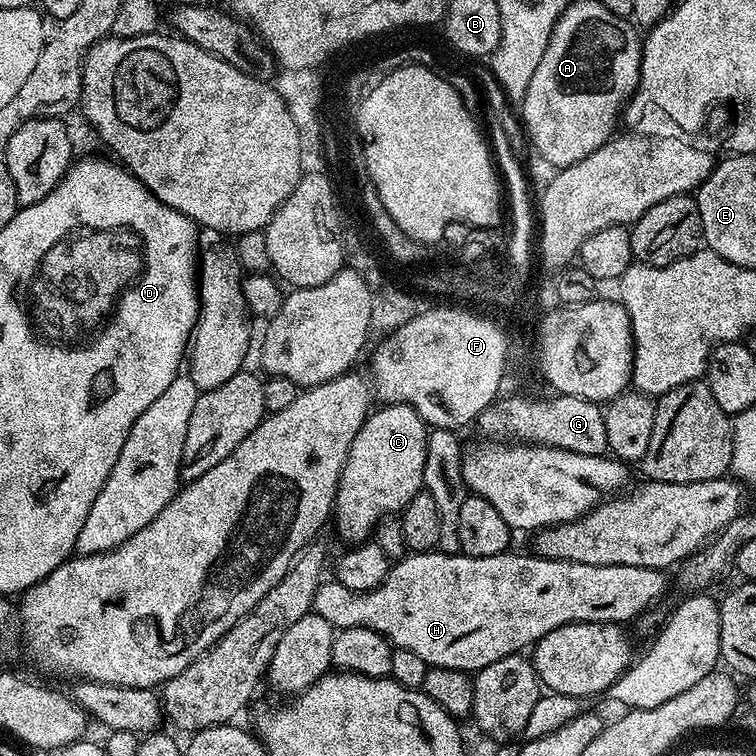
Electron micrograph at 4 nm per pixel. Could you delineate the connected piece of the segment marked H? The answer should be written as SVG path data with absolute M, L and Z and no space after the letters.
M433 550L431 552L405 554L389 567L388 577L377 588L369 592L355 592L339 584L335 578L325 579L320 583L318 590L314 594L312 611L317 612L322 618L326 618L326 622L330 622L330 626L337 630L341 628L369 628L370 630L374 630L387 638L393 649L401 648L402 650L410 650L414 654L418 654L418 658L422 658L422 662L426 662L431 667L449 668L450 670L475 674L502 658L513 654L520 654L525 650L531 649L542 637L550 634L550 630L558 630L558 626L585 624L586 622L624 626L627 625L627 620L633 619L632 621L635 621L653 606L656 606L652 604L658 603L663 598L664 591L668 588L668 580L664 576L667 575L659 568L643 568L642 566L586 566L582 562L548 560L545 556L537 556L535 554L519 556L515 550L509 550L502 554L494 554L486 558Z

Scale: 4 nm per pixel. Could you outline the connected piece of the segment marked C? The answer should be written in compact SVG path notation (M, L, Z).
M384 404L362 422L338 482L334 505L336 532L349 545L367 541L384 516L399 514L424 488L429 425L408 404Z

